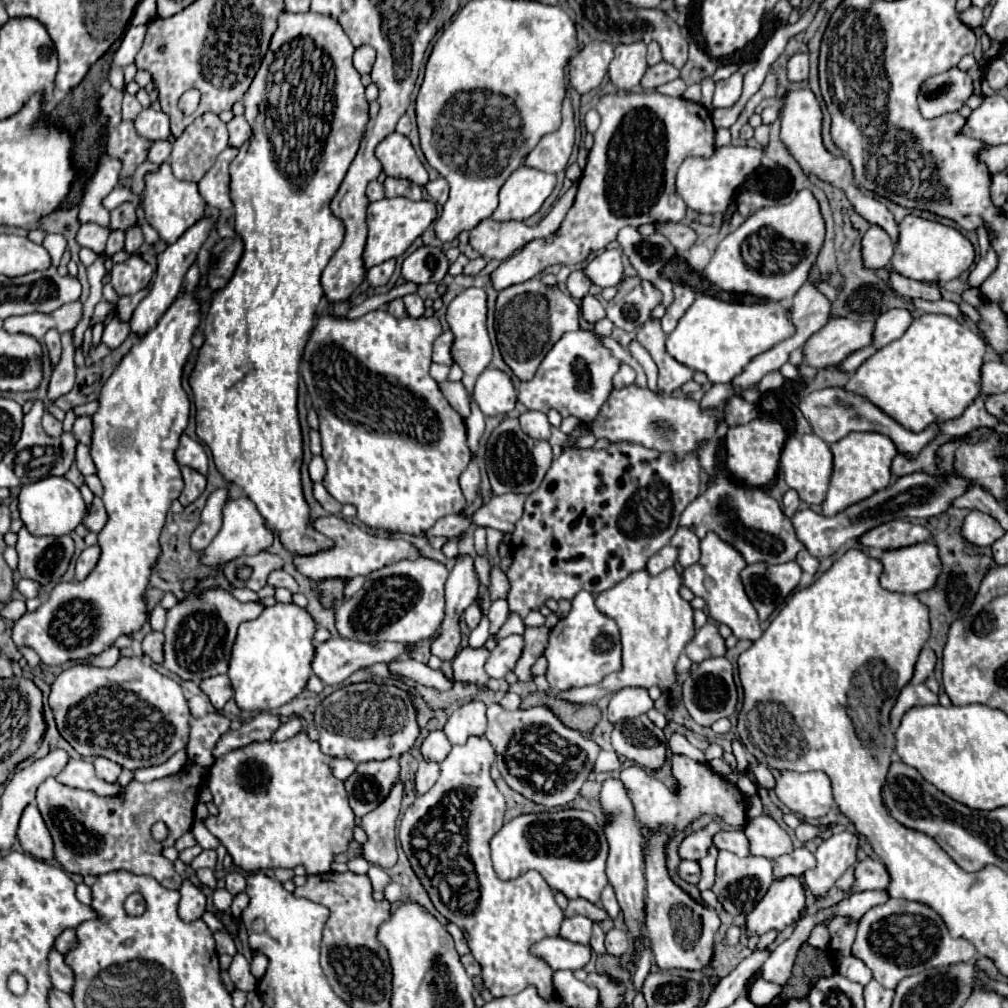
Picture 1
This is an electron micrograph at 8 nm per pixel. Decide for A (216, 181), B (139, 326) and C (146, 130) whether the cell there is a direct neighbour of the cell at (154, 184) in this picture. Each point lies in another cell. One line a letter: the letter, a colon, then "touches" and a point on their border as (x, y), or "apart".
A: touches (200, 194)
B: touches (186, 230)
C: apart

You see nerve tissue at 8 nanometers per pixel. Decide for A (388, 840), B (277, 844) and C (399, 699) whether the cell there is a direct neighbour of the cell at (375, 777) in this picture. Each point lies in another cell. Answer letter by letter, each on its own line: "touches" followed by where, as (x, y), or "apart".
A: touches (383, 800)
B: touches (348, 799)
C: touches (378, 760)

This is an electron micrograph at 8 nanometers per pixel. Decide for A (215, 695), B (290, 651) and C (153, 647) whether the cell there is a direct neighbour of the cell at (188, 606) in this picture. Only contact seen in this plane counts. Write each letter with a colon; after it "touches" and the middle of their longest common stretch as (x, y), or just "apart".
A: touches (212, 676)
B: touches (236, 637)
C: touches (163, 649)

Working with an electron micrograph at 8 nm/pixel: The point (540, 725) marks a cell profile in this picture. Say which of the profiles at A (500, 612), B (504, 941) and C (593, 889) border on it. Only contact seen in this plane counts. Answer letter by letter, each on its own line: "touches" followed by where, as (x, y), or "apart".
A: apart
B: touches (493, 745)
C: touches (554, 808)

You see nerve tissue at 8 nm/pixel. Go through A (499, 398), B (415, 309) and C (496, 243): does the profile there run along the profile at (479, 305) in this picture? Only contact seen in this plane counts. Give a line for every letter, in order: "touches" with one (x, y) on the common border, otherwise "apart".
A: touches (478, 377)
B: apart
C: apart

